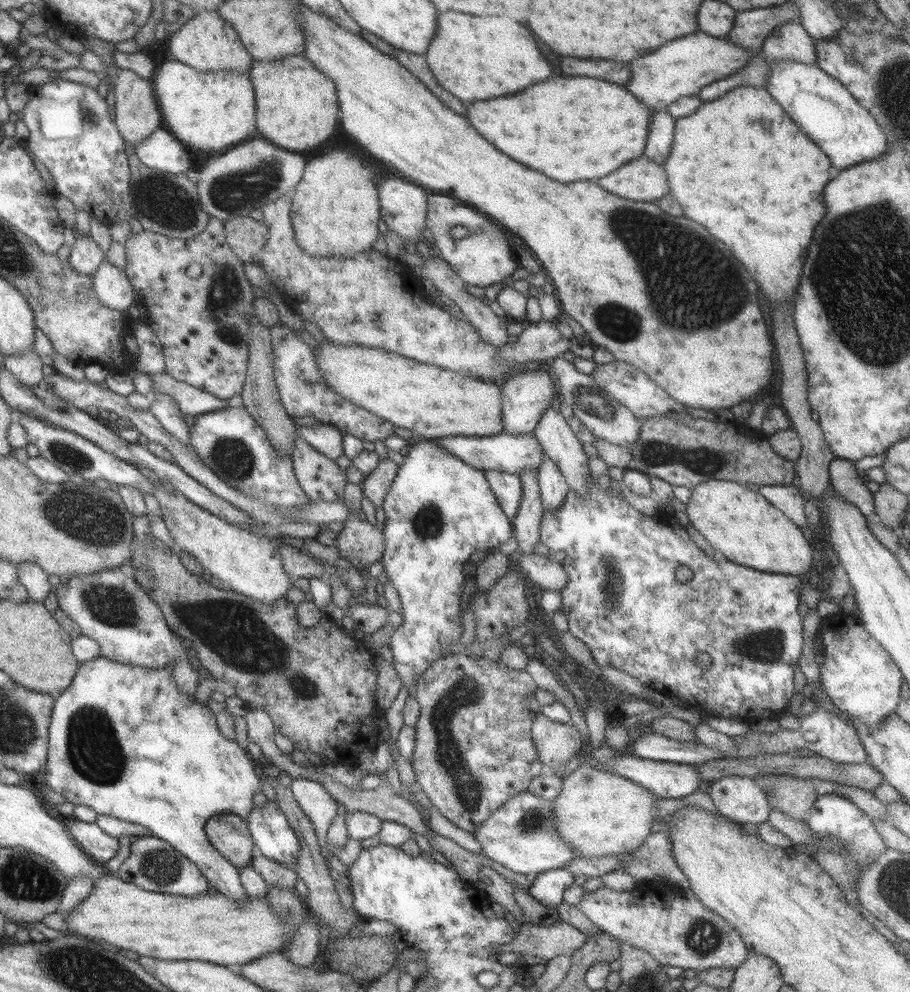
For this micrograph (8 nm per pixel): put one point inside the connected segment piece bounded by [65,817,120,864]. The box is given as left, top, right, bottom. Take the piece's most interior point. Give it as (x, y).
(95, 841)

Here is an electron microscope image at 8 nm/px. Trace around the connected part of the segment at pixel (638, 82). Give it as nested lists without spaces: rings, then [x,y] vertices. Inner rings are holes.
[[[695,32],[660,46],[656,52],[630,62],[632,78],[624,84],[630,94],[654,110],[666,109],[682,96],[694,96],[701,88],[731,75],[742,68],[754,55],[744,51],[729,38]]]

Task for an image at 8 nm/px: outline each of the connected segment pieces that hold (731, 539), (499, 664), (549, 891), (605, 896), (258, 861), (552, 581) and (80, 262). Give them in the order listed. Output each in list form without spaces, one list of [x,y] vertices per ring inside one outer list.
[[[712,480],[697,485],[691,490],[686,512],[690,524],[694,525],[716,550],[726,554],[730,562],[736,562],[736,564],[742,564],[742,566],[748,566],[760,572],[794,576],[808,574],[810,566],[813,566],[814,541],[792,520],[788,520],[786,515],[767,498],[744,485],[724,480]]]
[[[451,654],[433,662],[418,679],[417,686],[415,700],[420,713],[413,727],[415,744],[411,759],[415,780],[440,814],[473,834],[495,810],[526,791],[535,776],[546,772],[531,733],[533,720],[542,711],[536,698],[536,682],[526,669],[513,669],[501,660]]]
[[[558,867],[539,873],[532,881],[532,886],[526,891],[542,905],[553,908],[564,901],[564,892],[574,885],[575,878],[565,868]]]
[[[598,888],[596,891],[584,895],[577,906],[598,928],[604,930],[604,934],[616,938],[635,948],[644,950],[649,956],[652,956],[660,965],[671,967],[680,967],[693,971],[708,970],[711,968],[738,968],[748,959],[748,947],[744,945],[742,936],[736,933],[736,930],[730,926],[728,921],[724,921],[720,915],[714,911],[706,909],[704,904],[700,903],[698,897],[692,893],[692,890],[666,890],[666,894],[656,892],[618,892],[610,888]]]
[[[257,851],[250,861],[251,865],[264,878],[269,888],[278,888],[278,890],[284,888],[284,890],[290,890],[290,892],[296,891],[298,874],[293,868],[288,868],[286,865],[270,860],[270,858],[266,858]]]
[[[516,552],[512,556],[512,561],[543,590],[560,591],[568,582],[569,578],[562,563],[556,563],[549,557]]]
[[[76,236],[68,259],[76,272],[93,275],[105,260],[106,255],[91,237]]]

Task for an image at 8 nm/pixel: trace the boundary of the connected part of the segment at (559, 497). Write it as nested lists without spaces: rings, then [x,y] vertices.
[[[544,454],[544,460],[540,464],[537,472],[538,486],[540,486],[540,492],[543,498],[542,504],[545,506],[546,511],[553,511],[557,509],[563,501],[563,498],[570,491],[570,487],[566,484],[566,478],[564,474],[561,474],[556,464],[548,458],[549,456]]]

